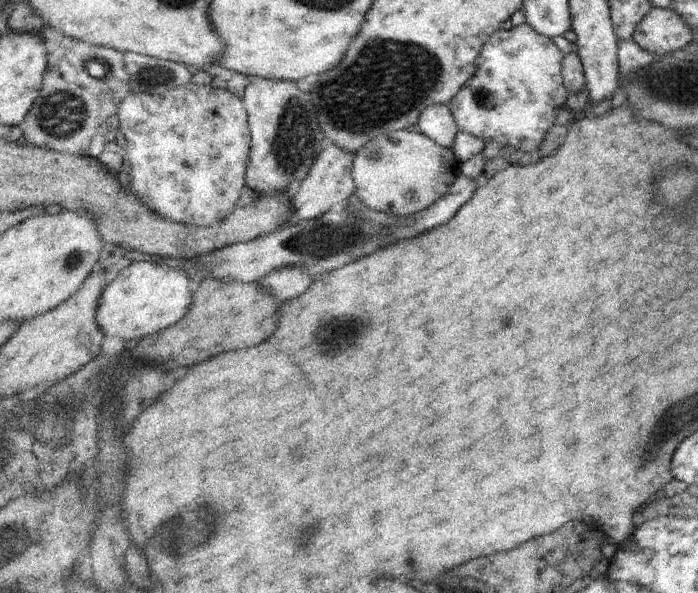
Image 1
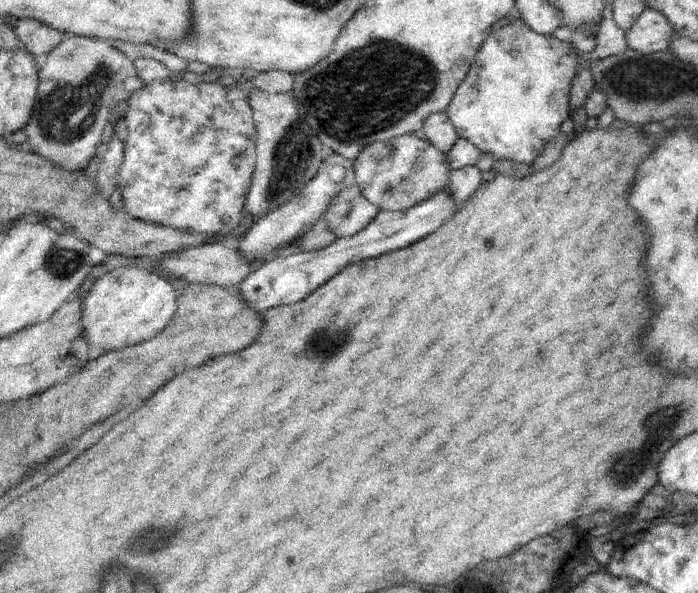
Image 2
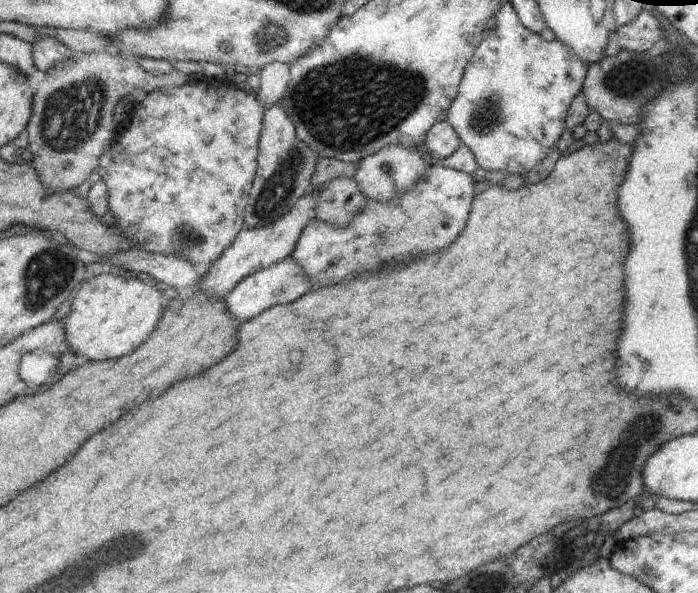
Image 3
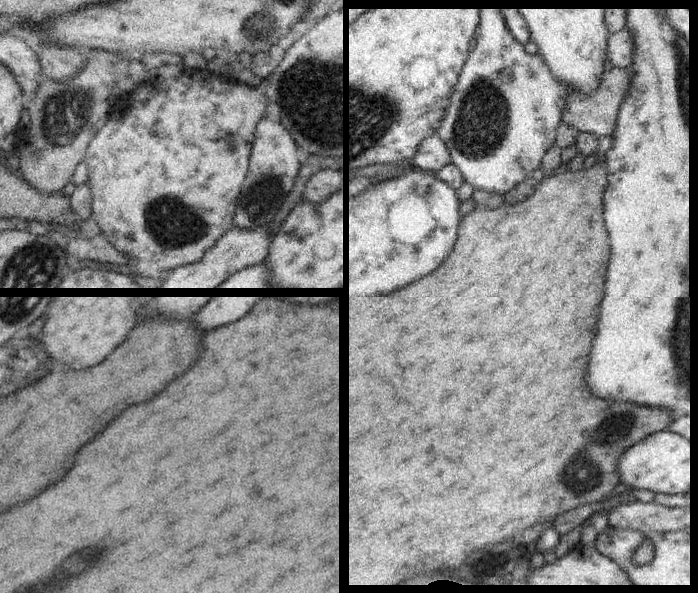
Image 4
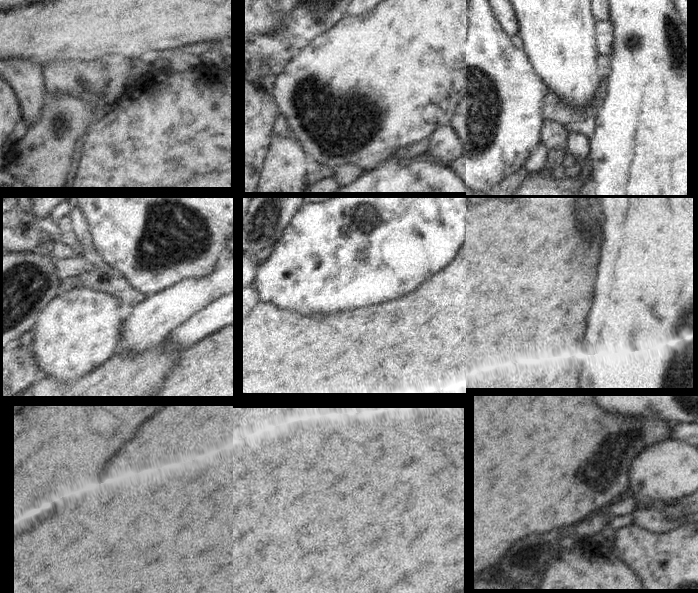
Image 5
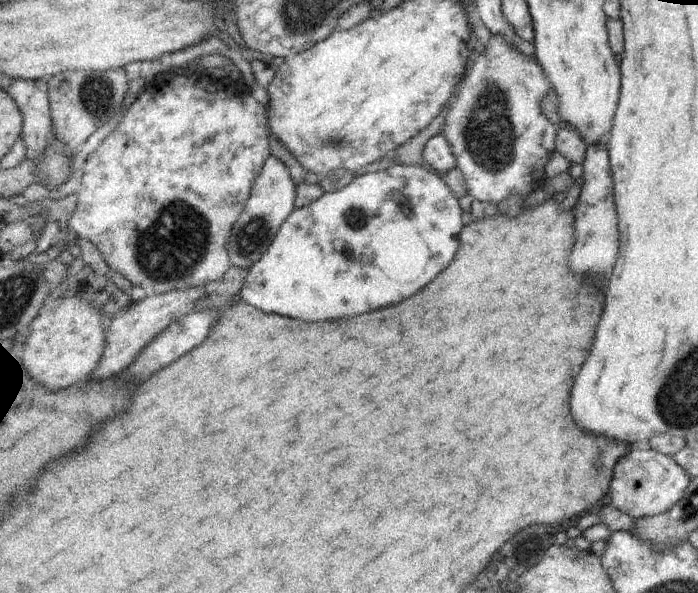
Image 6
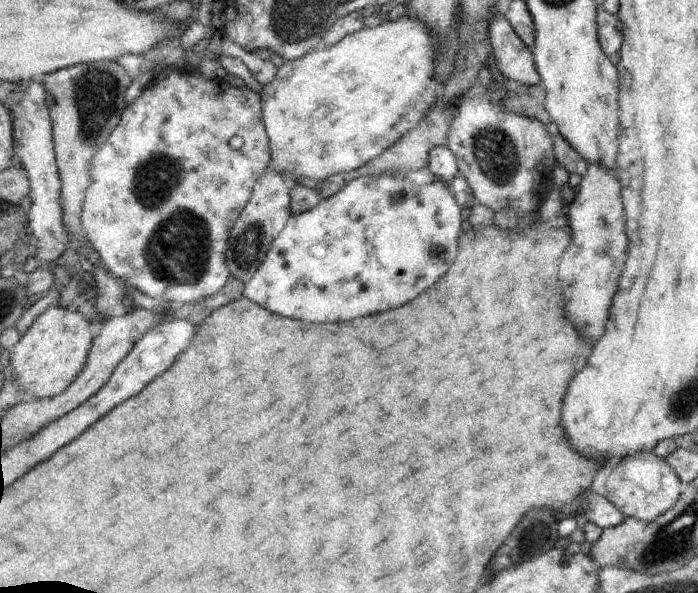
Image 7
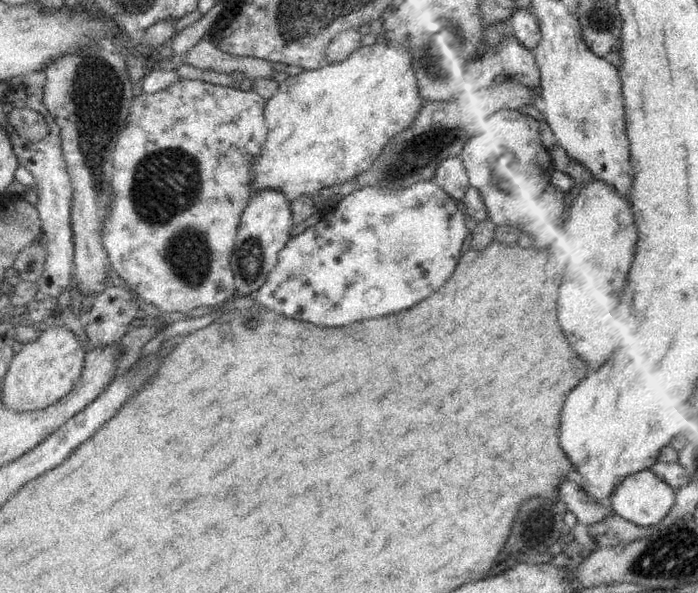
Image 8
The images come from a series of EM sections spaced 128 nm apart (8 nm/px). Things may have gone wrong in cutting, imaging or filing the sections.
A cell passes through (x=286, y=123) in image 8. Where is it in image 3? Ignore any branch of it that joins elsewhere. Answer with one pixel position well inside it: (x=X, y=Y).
(x=390, y=72)

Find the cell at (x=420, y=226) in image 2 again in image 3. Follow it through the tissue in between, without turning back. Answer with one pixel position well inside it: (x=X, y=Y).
(x=285, y=283)

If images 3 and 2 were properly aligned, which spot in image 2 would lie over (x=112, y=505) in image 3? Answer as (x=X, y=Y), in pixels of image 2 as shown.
(x=112, y=505)

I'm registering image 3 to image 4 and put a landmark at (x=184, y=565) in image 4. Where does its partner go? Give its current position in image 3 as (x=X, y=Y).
(x=195, y=565)

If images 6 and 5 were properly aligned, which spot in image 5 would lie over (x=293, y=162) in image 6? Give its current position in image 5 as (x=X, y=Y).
(x=299, y=157)

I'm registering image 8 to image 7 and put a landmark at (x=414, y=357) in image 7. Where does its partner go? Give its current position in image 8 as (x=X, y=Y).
(x=417, y=362)

